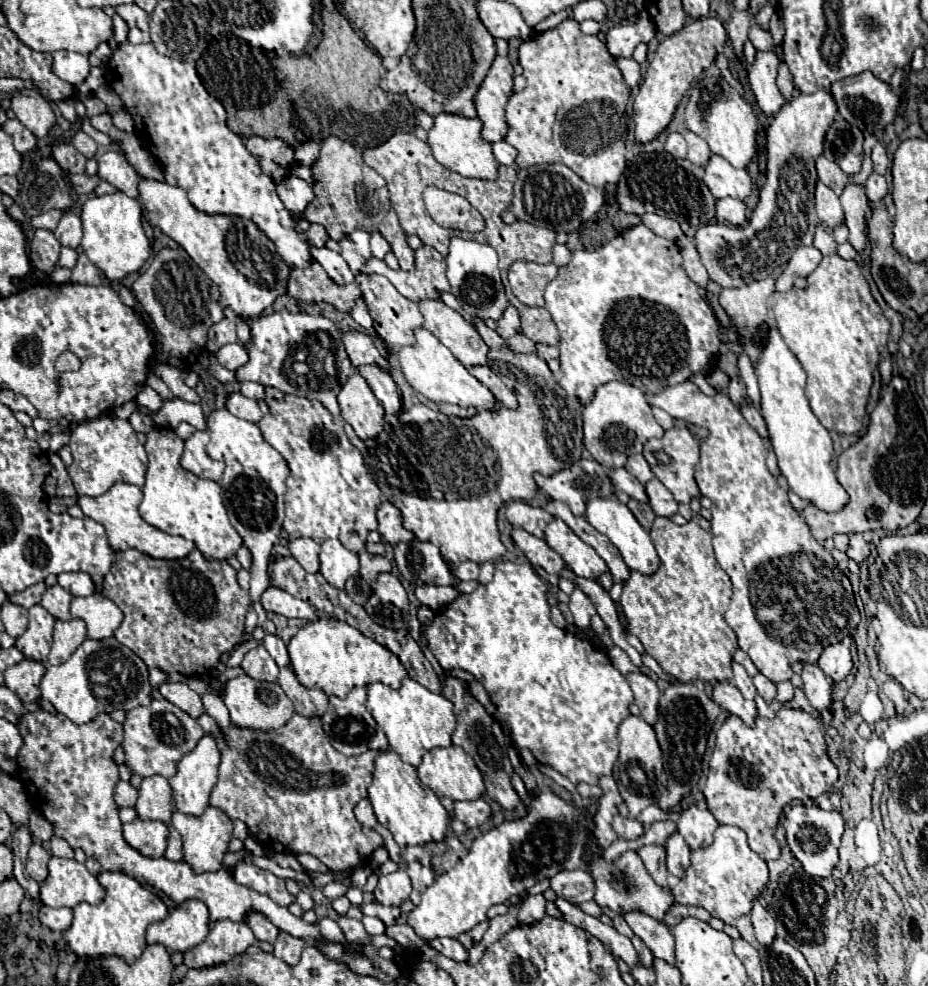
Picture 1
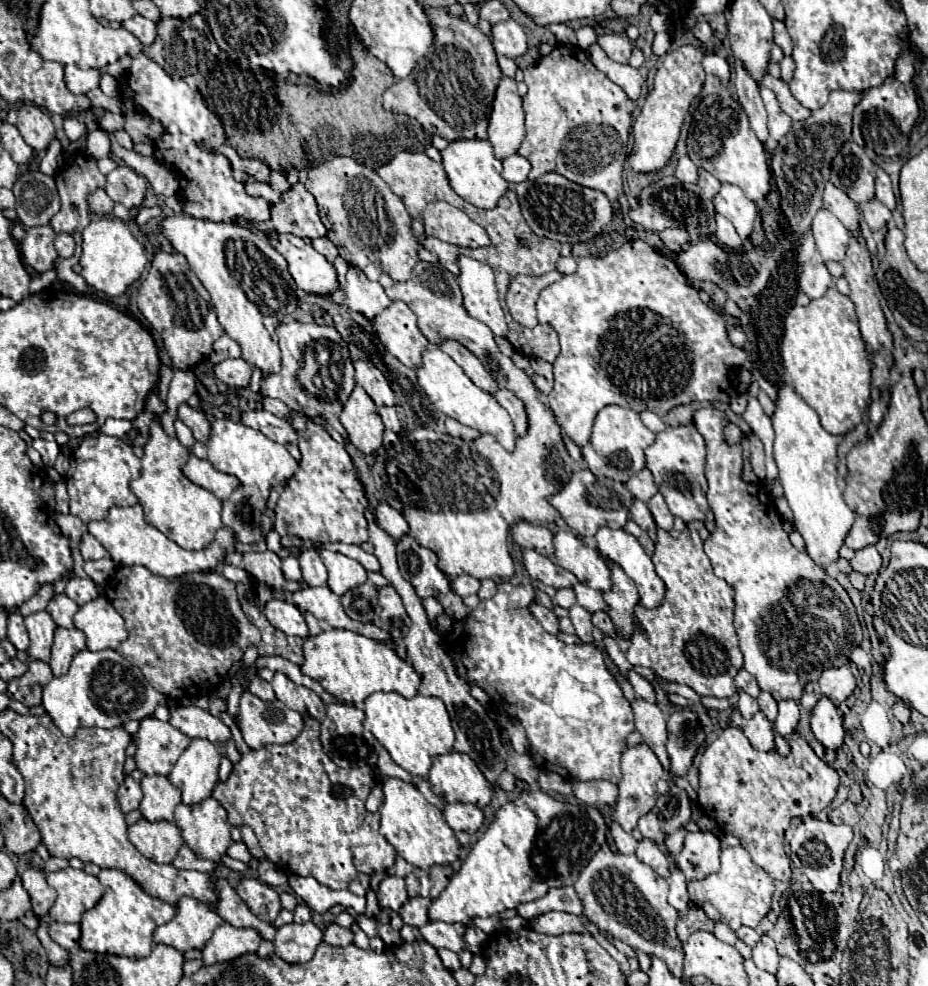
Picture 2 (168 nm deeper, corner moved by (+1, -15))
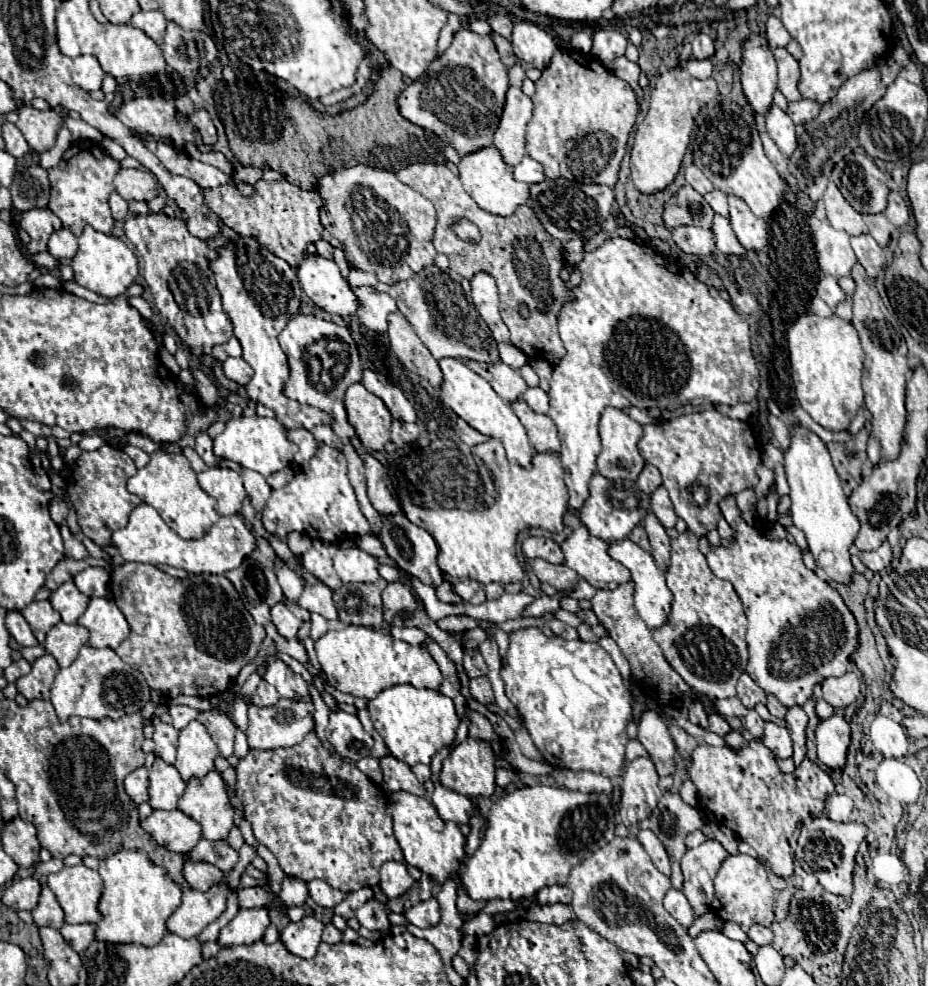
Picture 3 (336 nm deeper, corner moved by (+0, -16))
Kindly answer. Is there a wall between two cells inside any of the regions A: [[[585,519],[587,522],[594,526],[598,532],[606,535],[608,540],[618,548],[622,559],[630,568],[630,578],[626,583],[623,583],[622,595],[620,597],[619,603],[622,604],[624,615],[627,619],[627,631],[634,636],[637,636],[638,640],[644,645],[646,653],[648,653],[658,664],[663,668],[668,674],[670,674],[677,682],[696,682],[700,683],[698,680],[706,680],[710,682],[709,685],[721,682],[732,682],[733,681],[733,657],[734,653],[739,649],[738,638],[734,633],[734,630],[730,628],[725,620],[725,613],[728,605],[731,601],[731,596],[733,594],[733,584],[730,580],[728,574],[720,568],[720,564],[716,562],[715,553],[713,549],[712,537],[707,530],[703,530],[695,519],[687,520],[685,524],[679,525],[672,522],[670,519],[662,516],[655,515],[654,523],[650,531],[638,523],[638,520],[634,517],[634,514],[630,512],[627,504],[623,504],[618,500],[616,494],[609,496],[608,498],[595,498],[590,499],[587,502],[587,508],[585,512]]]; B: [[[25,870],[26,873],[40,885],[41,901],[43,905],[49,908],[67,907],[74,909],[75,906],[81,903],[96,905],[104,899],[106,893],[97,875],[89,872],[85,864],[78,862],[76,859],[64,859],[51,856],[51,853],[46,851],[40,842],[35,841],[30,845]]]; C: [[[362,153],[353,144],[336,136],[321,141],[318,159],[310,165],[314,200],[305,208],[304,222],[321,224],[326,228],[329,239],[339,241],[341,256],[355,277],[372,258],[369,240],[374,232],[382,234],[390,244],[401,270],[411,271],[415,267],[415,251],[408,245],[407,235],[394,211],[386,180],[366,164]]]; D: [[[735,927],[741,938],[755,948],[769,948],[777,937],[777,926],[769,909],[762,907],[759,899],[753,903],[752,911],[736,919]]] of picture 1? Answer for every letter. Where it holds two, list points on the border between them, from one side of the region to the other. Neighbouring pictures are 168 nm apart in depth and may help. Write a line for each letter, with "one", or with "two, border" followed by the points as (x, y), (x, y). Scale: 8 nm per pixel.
A: two, border (649, 531), (660, 561), (659, 565), (651, 575), (644, 575), (637, 570), (631, 571)
B: two, border (51, 856), (46, 864), (47, 877), (41, 885)
C: two, border (370, 233), (362, 229), (356, 229), (338, 240)
D: two, border (749, 914), (754, 937), (759, 946)

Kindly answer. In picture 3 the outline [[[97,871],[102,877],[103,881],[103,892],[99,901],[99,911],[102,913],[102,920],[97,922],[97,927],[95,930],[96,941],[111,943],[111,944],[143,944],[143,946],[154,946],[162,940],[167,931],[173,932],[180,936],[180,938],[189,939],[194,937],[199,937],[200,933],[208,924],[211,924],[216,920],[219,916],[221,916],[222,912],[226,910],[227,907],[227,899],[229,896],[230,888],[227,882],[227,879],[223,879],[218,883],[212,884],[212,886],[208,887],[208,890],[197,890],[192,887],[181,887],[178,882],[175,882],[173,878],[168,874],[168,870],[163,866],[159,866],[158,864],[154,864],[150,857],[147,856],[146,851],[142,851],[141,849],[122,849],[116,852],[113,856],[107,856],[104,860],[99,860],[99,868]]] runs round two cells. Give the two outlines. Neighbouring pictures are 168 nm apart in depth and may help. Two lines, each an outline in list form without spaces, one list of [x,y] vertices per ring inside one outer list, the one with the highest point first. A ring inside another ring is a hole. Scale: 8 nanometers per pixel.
[[[122,849],[99,860],[97,871],[102,877],[103,892],[99,901],[102,920],[97,922],[96,941],[111,944],[154,946],[167,933],[167,920],[181,904],[183,887],[163,866],[154,864],[146,851]]]
[[[226,878],[205,891],[183,887],[181,904],[167,920],[167,931],[184,939],[199,937],[226,910],[229,892]]]

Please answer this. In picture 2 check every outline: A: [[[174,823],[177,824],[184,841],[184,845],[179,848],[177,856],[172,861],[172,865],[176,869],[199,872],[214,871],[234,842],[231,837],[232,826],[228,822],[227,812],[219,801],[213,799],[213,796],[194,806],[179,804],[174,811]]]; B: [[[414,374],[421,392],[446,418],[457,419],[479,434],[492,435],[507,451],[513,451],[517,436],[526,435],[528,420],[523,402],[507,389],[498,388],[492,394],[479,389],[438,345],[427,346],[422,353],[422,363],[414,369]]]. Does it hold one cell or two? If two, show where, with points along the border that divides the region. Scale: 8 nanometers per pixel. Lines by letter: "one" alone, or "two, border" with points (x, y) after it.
A: two, border (184, 844), (197, 856), (210, 859), (216, 864)
B: two, border (492, 394), (492, 397), (510, 417), (516, 436)

